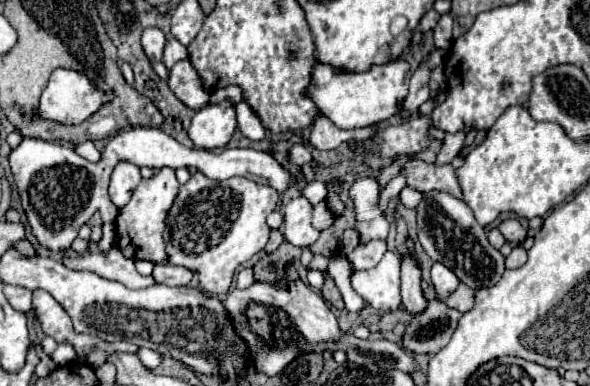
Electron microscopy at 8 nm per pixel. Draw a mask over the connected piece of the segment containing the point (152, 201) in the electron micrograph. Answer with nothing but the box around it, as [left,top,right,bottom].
[115,167,179,263]

